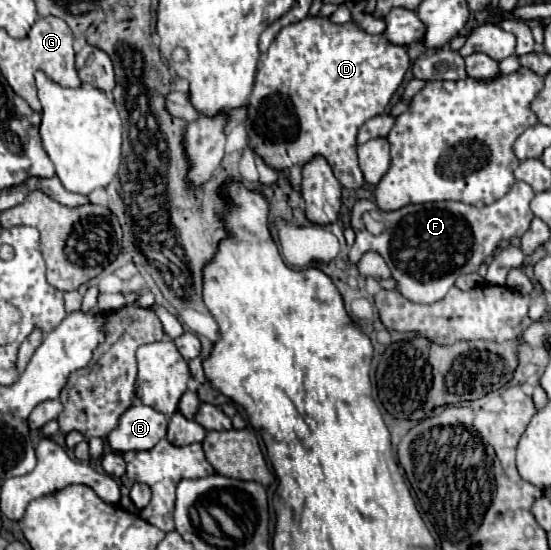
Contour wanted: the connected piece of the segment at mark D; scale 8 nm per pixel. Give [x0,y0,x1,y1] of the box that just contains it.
[246,17,410,189]

